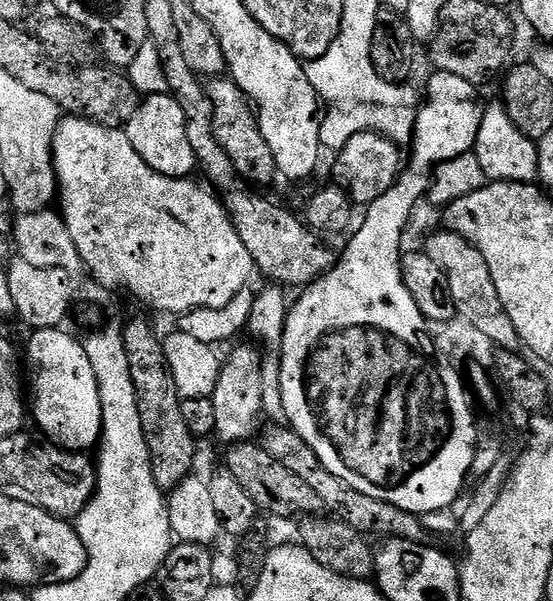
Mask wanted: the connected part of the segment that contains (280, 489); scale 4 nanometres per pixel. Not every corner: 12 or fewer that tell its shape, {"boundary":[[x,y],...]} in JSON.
{"boundary":[[259,442],[222,461],[261,512],[295,520],[325,510]]}

